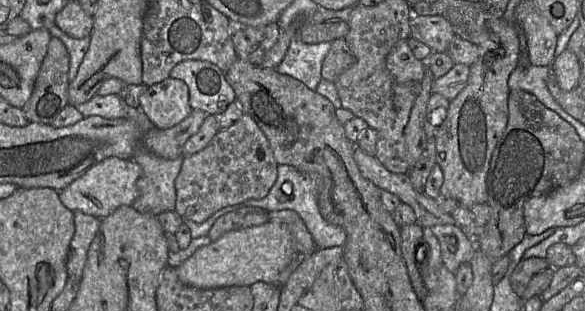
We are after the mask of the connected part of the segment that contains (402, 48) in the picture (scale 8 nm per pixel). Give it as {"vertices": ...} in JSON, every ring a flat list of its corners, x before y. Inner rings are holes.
{"vertices":[[407,40,399,41,386,58,386,65,395,81,419,83,426,73,425,61,417,59]]}

